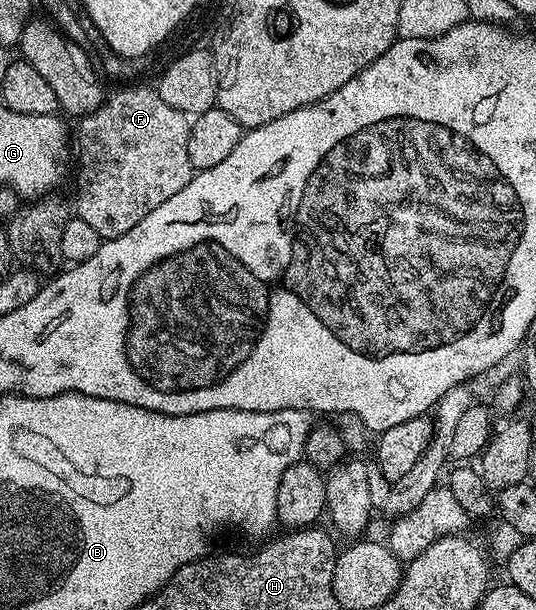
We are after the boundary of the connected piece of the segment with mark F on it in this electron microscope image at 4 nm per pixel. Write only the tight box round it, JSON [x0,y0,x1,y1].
[73,87,193,241]

